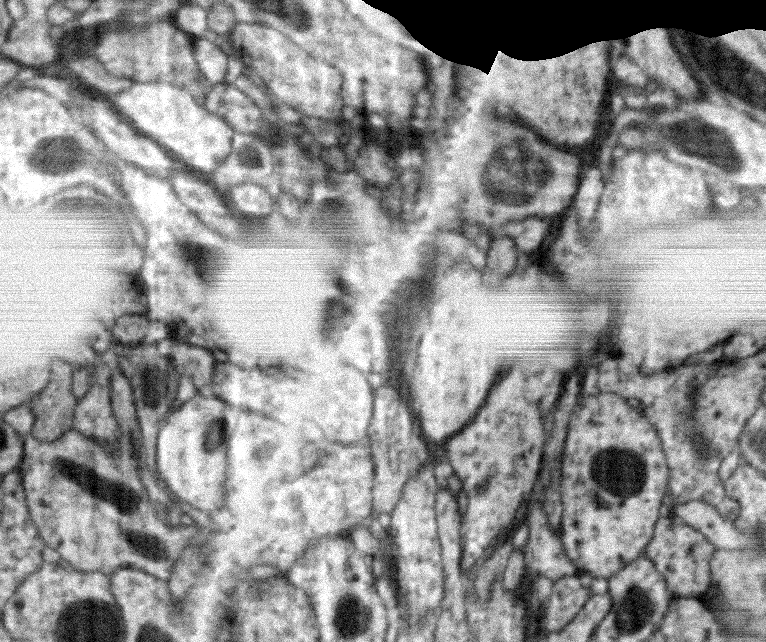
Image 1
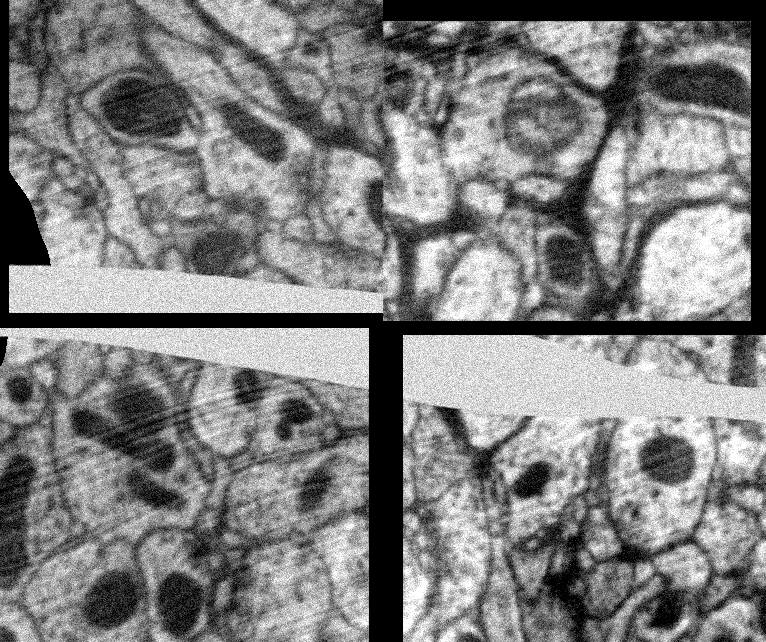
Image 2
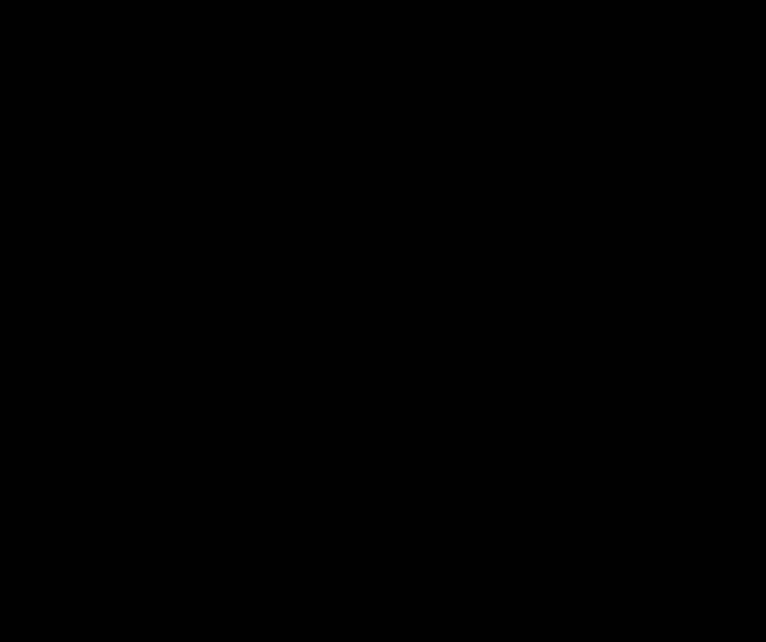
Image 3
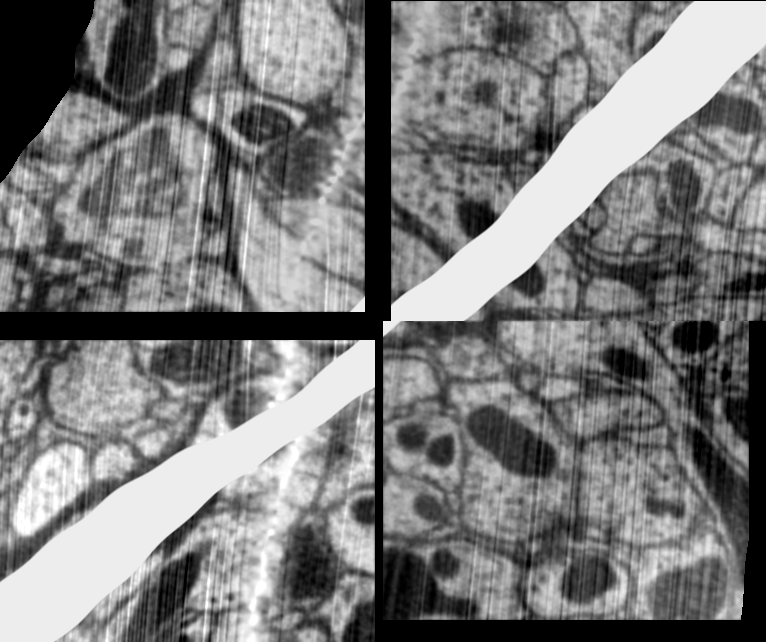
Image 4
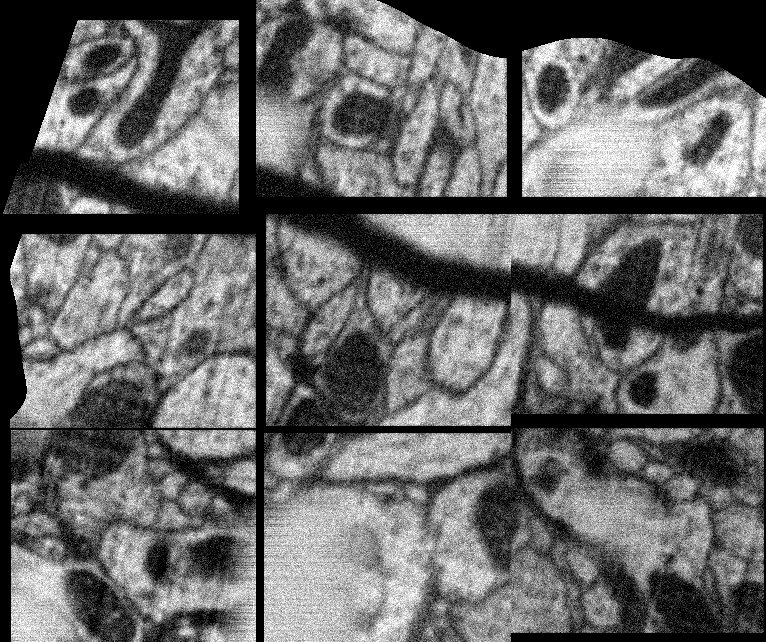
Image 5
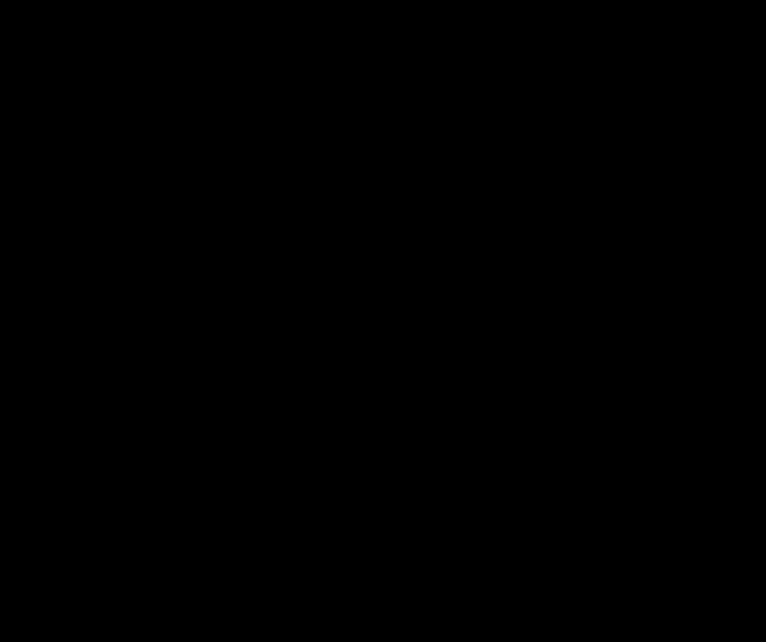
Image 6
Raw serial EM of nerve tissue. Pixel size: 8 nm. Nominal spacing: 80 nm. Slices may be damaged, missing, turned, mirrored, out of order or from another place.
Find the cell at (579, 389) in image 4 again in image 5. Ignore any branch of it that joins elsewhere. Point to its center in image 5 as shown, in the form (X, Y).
(571, 249)

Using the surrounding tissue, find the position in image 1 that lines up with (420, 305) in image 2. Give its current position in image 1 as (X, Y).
(395, 370)

